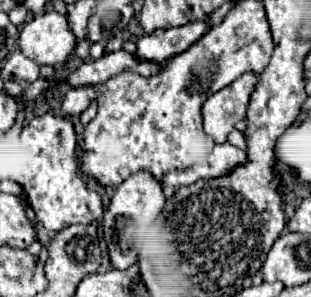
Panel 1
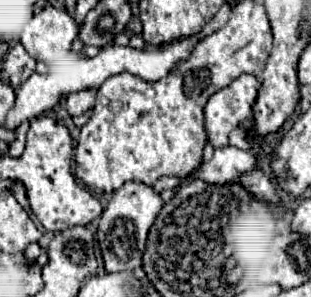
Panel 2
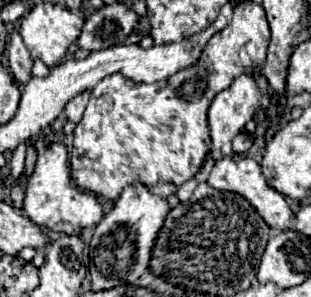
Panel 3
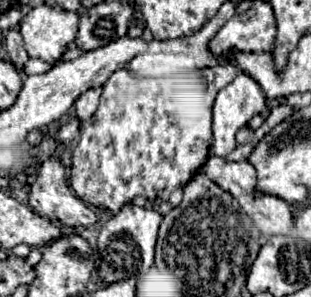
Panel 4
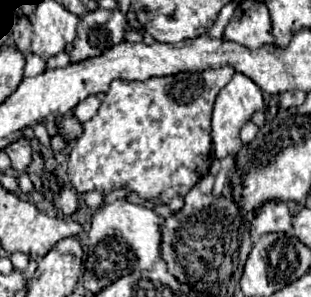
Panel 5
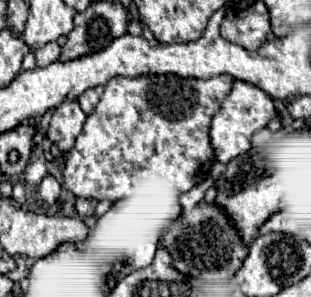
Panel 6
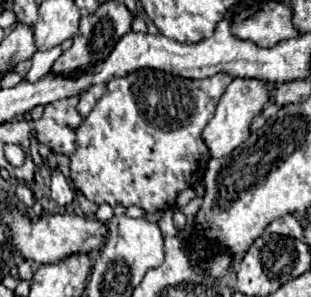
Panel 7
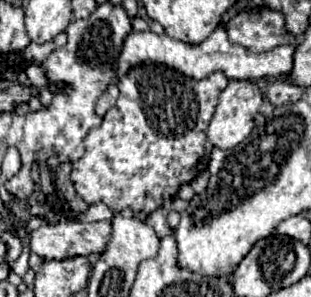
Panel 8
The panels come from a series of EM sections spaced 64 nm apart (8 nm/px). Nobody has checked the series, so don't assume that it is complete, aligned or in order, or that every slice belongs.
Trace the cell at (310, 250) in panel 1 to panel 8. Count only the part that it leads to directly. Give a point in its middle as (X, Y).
(278, 261)

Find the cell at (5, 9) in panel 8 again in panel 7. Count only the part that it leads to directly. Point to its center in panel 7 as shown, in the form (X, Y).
(17, 47)

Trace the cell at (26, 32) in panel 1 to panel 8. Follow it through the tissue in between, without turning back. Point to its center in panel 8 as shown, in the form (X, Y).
(48, 14)

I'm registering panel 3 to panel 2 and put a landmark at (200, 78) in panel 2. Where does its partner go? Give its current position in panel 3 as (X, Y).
(202, 79)

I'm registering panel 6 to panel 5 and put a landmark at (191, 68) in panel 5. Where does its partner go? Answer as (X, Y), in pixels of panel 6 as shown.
(184, 74)

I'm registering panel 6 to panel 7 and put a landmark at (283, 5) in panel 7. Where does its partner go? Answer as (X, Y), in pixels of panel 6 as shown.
(265, 3)

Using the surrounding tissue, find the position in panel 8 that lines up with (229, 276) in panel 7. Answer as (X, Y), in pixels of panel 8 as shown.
(227, 277)

